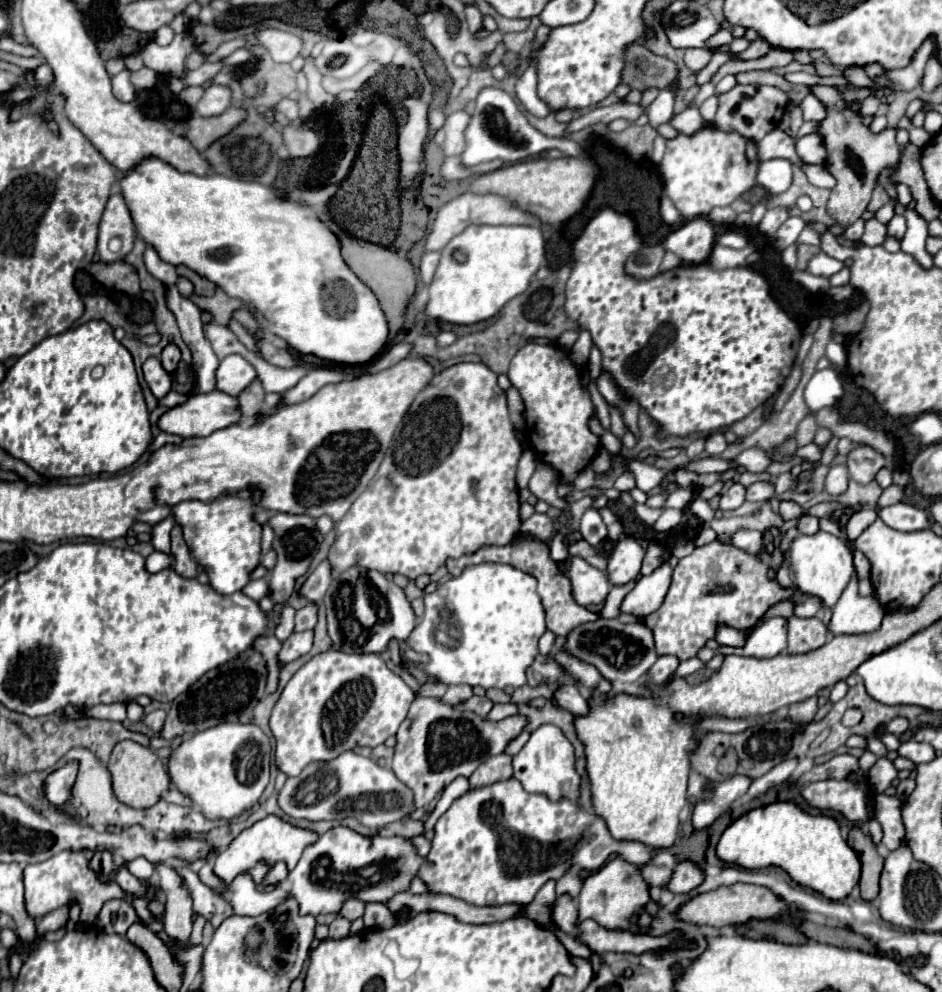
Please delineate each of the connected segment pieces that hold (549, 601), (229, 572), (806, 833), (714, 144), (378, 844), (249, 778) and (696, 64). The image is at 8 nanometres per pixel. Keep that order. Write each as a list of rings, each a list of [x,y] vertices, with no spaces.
[[[520,536],[514,542],[510,542],[508,546],[482,546],[480,550],[476,550],[474,554],[464,554],[458,560],[448,558],[446,560],[446,568],[452,576],[458,576],[466,566],[472,564],[480,564],[480,562],[502,562],[502,564],[512,564],[532,576],[538,578],[538,592],[540,598],[544,600],[544,608],[546,608],[546,624],[548,630],[552,630],[556,636],[566,636],[572,628],[576,628],[578,624],[584,622],[593,622],[598,619],[599,615],[586,608],[582,608],[580,604],[576,604],[576,600],[572,598],[572,586],[570,586],[570,578],[560,574],[558,562],[550,558],[550,546],[544,544],[542,540],[536,540],[532,536]]]
[[[250,488],[248,498],[228,494],[210,502],[186,500],[172,508],[172,516],[182,528],[190,554],[206,570],[210,586],[218,594],[234,594],[242,590],[250,582],[252,570],[260,564],[262,524],[254,520],[254,508],[258,506],[258,502],[260,490]]]
[[[774,802],[774,804],[750,810],[748,814],[740,816],[736,822],[732,822],[724,830],[724,834],[716,846],[716,854],[720,860],[724,860],[728,864],[738,864],[748,870],[778,866],[778,868],[786,870],[796,884],[812,888],[814,892],[820,892],[828,900],[844,900],[852,892],[852,888],[858,884],[860,866],[862,866],[858,852],[854,852],[846,844],[846,840],[840,834],[840,826],[832,816],[826,816],[826,814],[812,816],[812,814],[804,812],[802,808],[798,808],[794,802]]]
[[[706,126],[694,136],[678,134],[666,142],[666,154],[660,164],[664,178],[664,192],[676,204],[684,218],[692,220],[706,216],[716,206],[730,206],[740,194],[756,184],[758,172],[756,144],[738,132],[720,132]]]
[[[336,826],[304,850],[300,862],[288,874],[288,884],[292,896],[300,904],[300,914],[318,916],[340,912],[340,904],[348,898],[358,898],[362,902],[384,902],[388,896],[408,890],[420,864],[424,864],[424,858],[416,854],[416,848],[408,838],[364,838],[350,828]]]
[[[228,722],[186,738],[174,750],[168,764],[168,774],[174,780],[174,786],[202,808],[206,818],[232,820],[260,800],[270,778],[270,762],[270,740],[260,728],[256,728],[256,724]]]
[[[688,48],[684,54],[686,66],[694,72],[700,72],[710,62],[710,58],[712,58],[712,52],[704,50],[704,48]]]

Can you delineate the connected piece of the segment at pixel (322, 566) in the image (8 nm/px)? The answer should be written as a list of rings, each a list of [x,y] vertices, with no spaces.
[[[328,560],[320,562],[318,568],[306,578],[306,582],[300,588],[300,594],[304,594],[310,602],[318,602],[322,600],[322,596],[326,594],[328,586],[332,582],[332,566]]]

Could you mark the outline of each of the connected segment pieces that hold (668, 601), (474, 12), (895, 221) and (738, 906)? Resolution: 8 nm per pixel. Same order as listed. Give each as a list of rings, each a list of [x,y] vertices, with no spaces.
[[[768,530],[764,534],[764,544],[770,540],[776,542],[774,554],[762,550],[760,556],[748,556],[734,546],[710,542],[706,546],[694,548],[690,556],[678,562],[664,604],[646,616],[646,626],[654,632],[658,656],[672,654],[680,656],[680,660],[694,658],[698,650],[704,648],[710,638],[714,638],[718,622],[740,630],[752,628],[770,606],[792,594],[792,590],[780,588],[776,580],[766,578],[768,568],[778,570],[784,558],[778,548],[780,532]]]
[[[466,6],[466,18],[468,18],[468,24],[470,24],[470,32],[472,34],[476,34],[476,32],[480,32],[484,28],[482,14],[480,14],[480,10],[476,6]]]
[[[892,218],[888,224],[888,236],[902,238],[906,232],[906,220],[904,218]]]
[[[732,884],[732,886],[720,886],[712,892],[704,892],[682,904],[676,912],[678,920],[696,924],[696,926],[734,926],[744,924],[752,918],[764,920],[764,918],[788,918],[788,904],[782,902],[778,896],[774,896],[770,890],[754,884]]]

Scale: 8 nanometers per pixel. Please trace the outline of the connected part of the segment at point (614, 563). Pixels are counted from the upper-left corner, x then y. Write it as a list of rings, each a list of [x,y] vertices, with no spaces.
[[[622,538],[608,562],[608,580],[612,584],[628,584],[640,574],[644,558],[644,548],[634,540],[634,538]]]

